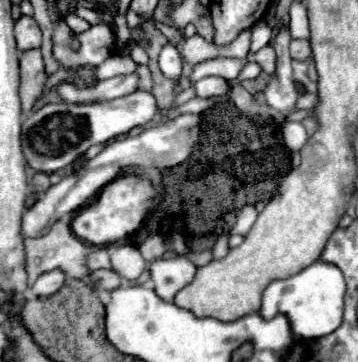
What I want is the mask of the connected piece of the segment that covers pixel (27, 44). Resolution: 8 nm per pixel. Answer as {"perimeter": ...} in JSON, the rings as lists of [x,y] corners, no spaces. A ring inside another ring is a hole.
{"perimeter":[[[20,16],[16,20],[16,42],[18,42],[18,50],[30,50],[30,48],[38,48],[42,42],[42,32],[36,24],[36,20],[32,16]]]}

